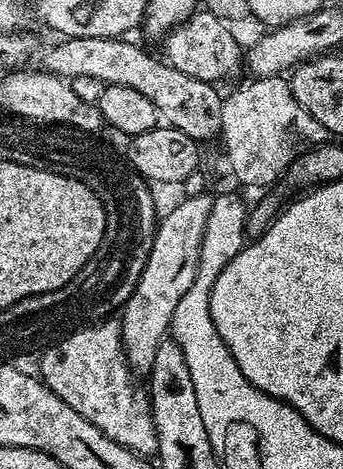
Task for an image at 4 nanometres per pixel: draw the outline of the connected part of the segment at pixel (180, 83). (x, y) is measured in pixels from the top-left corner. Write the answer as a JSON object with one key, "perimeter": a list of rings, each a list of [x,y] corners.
{"perimeter":[[[68,38],[65,40],[58,40],[58,43],[51,48],[46,54],[46,64],[44,70],[47,74],[55,74],[58,78],[65,78],[67,80],[75,78],[76,76],[96,76],[96,80],[105,82],[108,86],[123,86],[124,88],[132,88],[140,96],[148,96],[148,100],[152,100],[154,108],[158,110],[158,117],[167,126],[175,126],[180,132],[184,132],[188,136],[192,136],[194,141],[199,144],[205,144],[209,138],[217,139],[222,132],[222,100],[223,95],[217,94],[215,87],[211,83],[204,80],[195,80],[193,76],[187,76],[185,72],[176,72],[176,68],[172,68],[169,62],[163,60],[161,57],[153,58],[150,54],[145,54],[140,47],[134,42],[126,42],[130,40],[123,40],[122,38]]]}

